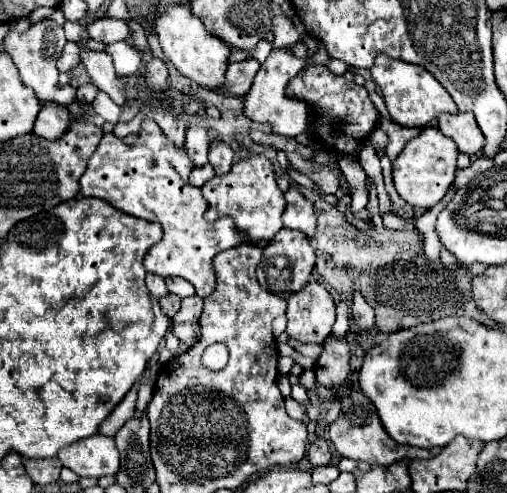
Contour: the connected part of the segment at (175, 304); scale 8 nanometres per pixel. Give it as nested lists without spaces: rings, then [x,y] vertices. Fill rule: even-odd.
[[[167,294],[167,296],[163,296],[163,298],[159,300],[159,304],[161,304],[163,314],[169,316],[169,318],[173,318],[173,316],[177,314],[177,310],[181,308],[181,298],[175,296],[175,294]]]

